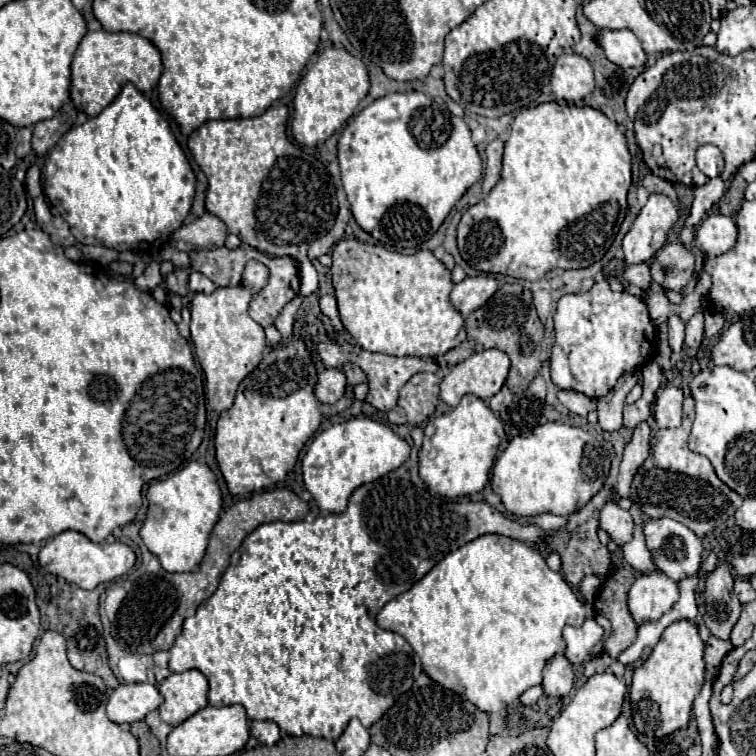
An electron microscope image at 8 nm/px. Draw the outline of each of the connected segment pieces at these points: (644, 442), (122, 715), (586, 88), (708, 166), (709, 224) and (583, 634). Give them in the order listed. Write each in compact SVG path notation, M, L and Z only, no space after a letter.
M640 423L634 433L630 443L624 449L624 457L620 463L620 475L616 481L616 491L614 491L614 503L618 503L622 497L630 497L630 485L632 485L632 477L636 475L636 469L640 469L640 465L644 463L644 457L648 457L650 453L650 427L648 423Z
M124 683L110 695L106 713L108 719L122 725L144 719L150 711L164 703L156 685L150 683Z
M560 55L554 63L550 87L556 99L564 99L570 105L582 105L584 97L594 89L592 65L576 55Z
M702 145L696 151L696 165L708 177L718 177L724 167L722 153L716 145Z
M708 215L696 229L696 247L708 257L728 253L738 239L738 227L732 217Z
M588 617L580 627L564 627L566 657L578 667L592 651L592 647L602 639L602 627L594 617Z

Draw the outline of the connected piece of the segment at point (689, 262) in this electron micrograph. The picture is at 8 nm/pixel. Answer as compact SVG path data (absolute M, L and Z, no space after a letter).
M682 243L664 245L650 261L652 279L668 291L682 291L698 271L696 255Z

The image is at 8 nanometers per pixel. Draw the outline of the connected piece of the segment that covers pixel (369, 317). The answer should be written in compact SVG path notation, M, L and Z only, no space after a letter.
M340 239L332 247L330 279L336 291L342 325L352 335L356 345L366 351L394 357L438 357L440 353L444 355L466 339L464 317L450 303L450 291L454 287L450 271L428 249L422 249L414 255L402 255L386 251L382 245L362 243L358 239Z

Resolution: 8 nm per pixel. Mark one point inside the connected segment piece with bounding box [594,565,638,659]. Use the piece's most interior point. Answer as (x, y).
(611, 602)

